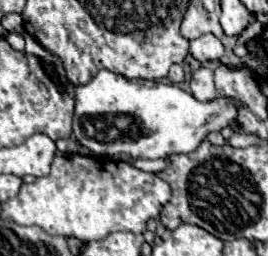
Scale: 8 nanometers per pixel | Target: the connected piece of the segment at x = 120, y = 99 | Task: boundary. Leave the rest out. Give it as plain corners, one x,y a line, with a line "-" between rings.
21,34
25,40
25,52
39,56
47,62
51,74
67,86
67,92
75,96
73,136
81,146
91,150
97,158
105,160
133,160
133,158
165,158
171,154
187,154
199,148
199,144
211,132
221,132
227,126
237,124
237,102
233,98
217,96
207,102
199,102
193,94
187,94
175,84
163,84
155,80
129,80
111,70
101,70
89,84
75,86
67,80
61,60
49,54
31,34

